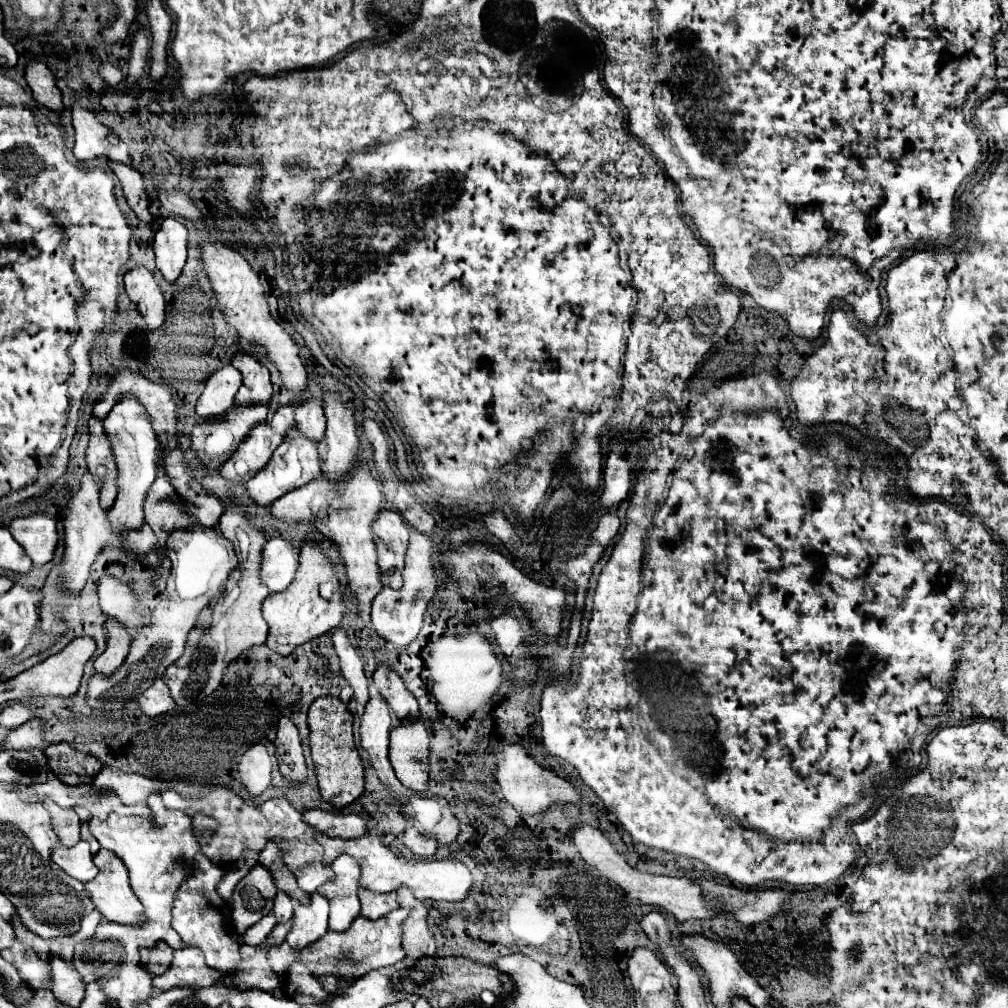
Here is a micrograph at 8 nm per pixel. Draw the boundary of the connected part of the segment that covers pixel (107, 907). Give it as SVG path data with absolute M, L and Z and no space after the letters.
M100 849L94 855L94 865L100 869L100 873L92 881L84 883L84 887L90 893L90 899L98 907L98 911L112 923L126 923L126 925L138 925L138 927L144 925L148 921L144 915L144 905L134 895L128 883L128 871L124 865L120 865L120 859L116 859L116 855L112 855L110 851Z

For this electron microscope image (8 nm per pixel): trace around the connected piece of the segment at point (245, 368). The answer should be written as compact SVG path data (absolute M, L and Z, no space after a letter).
M238 351L232 361L236 369L240 369L244 377L244 385L240 387L236 395L236 403L268 403L272 395L272 383L270 383L270 373L268 369L250 353Z

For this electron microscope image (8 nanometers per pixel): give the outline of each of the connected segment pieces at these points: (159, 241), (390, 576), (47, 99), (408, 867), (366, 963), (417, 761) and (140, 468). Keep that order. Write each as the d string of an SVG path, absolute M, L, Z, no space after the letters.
M164 217L154 237L156 267L166 281L176 281L186 263L186 241L188 229L176 217Z
M384 509L380 519L376 519L376 547L382 583L400 589L402 587L402 565L408 547L408 531L402 529L404 517L396 511Z
M32 59L26 65L26 81L34 93L34 99L40 105L46 105L50 109L62 109L62 97L60 91L54 85L54 75L50 73L50 69L46 67L44 61L40 59Z
M318 833L318 841L324 847L324 865L330 865L332 859L340 853L348 853L358 859L362 867L360 883L378 893L396 891L400 885L406 885L414 891L418 899L436 899L436 901L464 901L472 889L472 875L464 863L456 859L406 859L394 855L386 845L382 845L376 835L362 835L356 839L332 839Z
M402 907L390 911L388 915L376 919L376 921L358 915L352 921L348 931L342 931L342 933L328 931L324 937L320 937L316 943L312 943L304 949L292 949L284 941L282 945L270 949L270 965L274 971L278 971L280 977L284 977L284 971L288 971L292 961L304 959L304 963L308 963L308 969L316 971L316 975L324 975L324 979L328 979L328 983L332 983L332 971L334 971L336 959L340 959L340 955L348 955L350 959L356 961L356 975L352 975L352 979L358 979L360 975L366 975L372 969L378 969L384 965L394 965L406 957L404 947L402 947L402 925L404 925L406 917L408 917L408 911Z
M404 719L390 731L390 763L400 783L414 791L426 791L428 781L428 733L422 719Z
M124 393L118 399L118 403L104 419L104 425L108 427L108 437L112 439L112 449L118 465L118 497L108 511L108 519L112 519L112 527L116 527L116 535L120 535L120 531L140 529L144 523L144 499L150 485L156 479L158 439L152 429L152 419L146 407L132 393Z

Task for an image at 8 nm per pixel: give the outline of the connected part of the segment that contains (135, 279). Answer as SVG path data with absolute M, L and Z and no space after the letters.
M138 265L124 275L124 285L130 301L136 305L148 327L158 329L164 323L166 303L154 275L146 267Z

